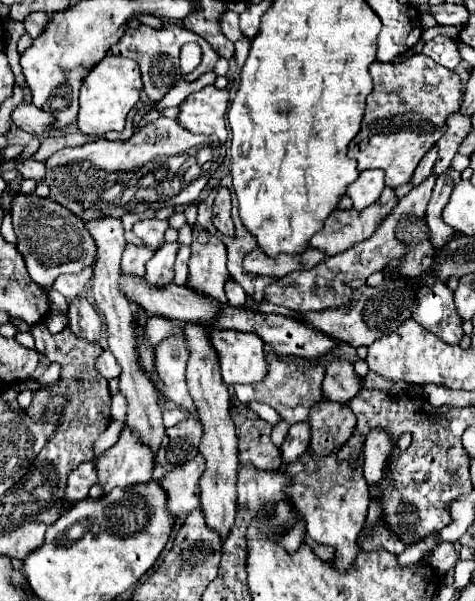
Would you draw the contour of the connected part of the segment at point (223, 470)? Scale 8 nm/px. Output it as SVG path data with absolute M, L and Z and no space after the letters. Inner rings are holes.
M195 323L185 325L185 337L187 345L191 351L189 363L187 363L187 387L189 393L197 405L197 413L203 425L203 439L199 445L199 453L207 461L207 469L203 471L201 477L201 509L205 513L205 521L209 523L211 529L215 529L221 537L229 535L229 527L233 527L235 521L235 485L237 485L237 435L235 435L235 425L229 413L229 389L225 381L221 379L219 363L217 363L217 353L213 345L207 339L207 325L199 327Z

